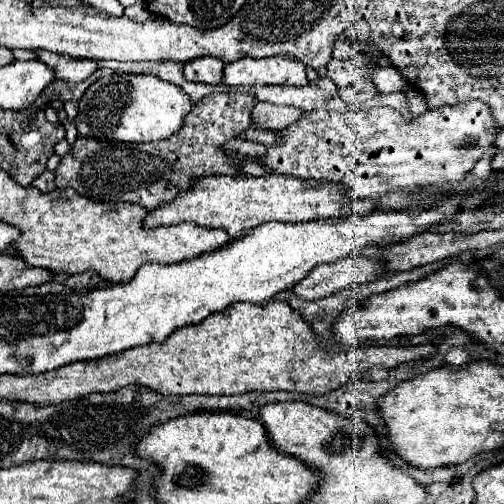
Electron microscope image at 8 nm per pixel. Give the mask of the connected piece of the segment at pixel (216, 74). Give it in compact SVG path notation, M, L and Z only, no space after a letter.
M196 58L184 64L184 78L202 84L222 84L224 62L218 58Z

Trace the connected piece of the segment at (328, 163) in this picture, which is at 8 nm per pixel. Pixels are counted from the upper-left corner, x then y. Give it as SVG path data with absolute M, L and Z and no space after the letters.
M482 100L460 102L446 108L426 110L410 122L394 108L368 108L358 112L308 112L300 120L292 122L288 128L280 130L280 142L268 146L266 154L260 156L260 164L270 168L274 174L296 176L302 180L324 180L342 184L344 192L352 200L364 200L374 196L374 202L388 192L414 192L418 188L444 188L460 182L474 164L486 154L496 152L494 138L500 132L492 120L492 110Z

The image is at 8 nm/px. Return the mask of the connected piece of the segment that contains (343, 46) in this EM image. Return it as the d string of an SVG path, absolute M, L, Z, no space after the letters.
M350 28L338 36L338 40L334 44L334 58L338 58L338 60L350 58Z

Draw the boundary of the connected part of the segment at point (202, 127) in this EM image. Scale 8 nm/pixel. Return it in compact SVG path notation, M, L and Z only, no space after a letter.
M242 92L206 96L194 104L194 108L190 110L190 116L186 116L182 128L174 132L174 136L158 142L126 144L126 142L100 142L94 138L78 138L56 168L56 186L60 190L70 186L80 196L86 196L96 202L128 202L128 204L140 204L142 208L148 208L148 210L158 208L160 204L174 200L200 174L238 174L238 166L242 162L230 162L226 152L220 146L226 140L236 138L240 132L246 132L250 128L252 124L250 110L254 102L256 102L254 98Z

